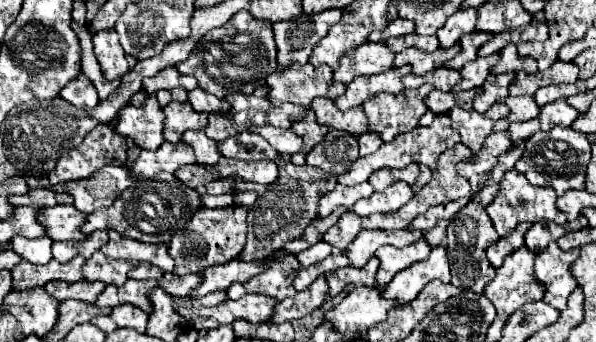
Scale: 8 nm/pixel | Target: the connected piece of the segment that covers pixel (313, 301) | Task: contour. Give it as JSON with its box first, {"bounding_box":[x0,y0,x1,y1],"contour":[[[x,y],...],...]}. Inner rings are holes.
{"bounding_box":[268,276,328,324],"contour":[[[318,276],[316,282],[312,284],[312,288],[308,288],[308,292],[298,292],[294,298],[278,302],[274,308],[274,314],[270,316],[268,322],[282,324],[282,322],[292,322],[296,318],[308,316],[312,310],[322,306],[322,302],[326,300],[326,292],[328,292],[326,278]]]}

